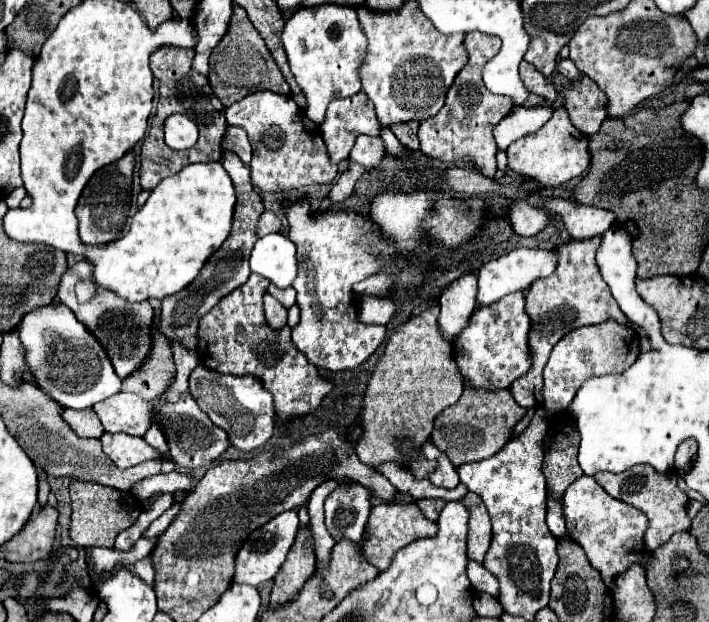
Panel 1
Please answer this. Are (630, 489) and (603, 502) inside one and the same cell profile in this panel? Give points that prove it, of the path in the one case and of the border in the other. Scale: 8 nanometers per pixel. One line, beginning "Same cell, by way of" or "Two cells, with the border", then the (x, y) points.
Two cells, with the border (594, 477), (596, 482), (610, 496), (622, 502), (627, 502), (646, 514), (649, 526), (647, 527), (644, 540), (649, 551)

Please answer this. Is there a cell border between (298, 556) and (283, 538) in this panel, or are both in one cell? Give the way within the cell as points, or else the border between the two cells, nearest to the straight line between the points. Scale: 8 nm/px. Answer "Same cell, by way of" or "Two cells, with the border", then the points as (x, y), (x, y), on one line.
Two cells, with the border (274, 579), (280, 571), (282, 564), (286, 561), (290, 548), (294, 545), (295, 535), (299, 528)

